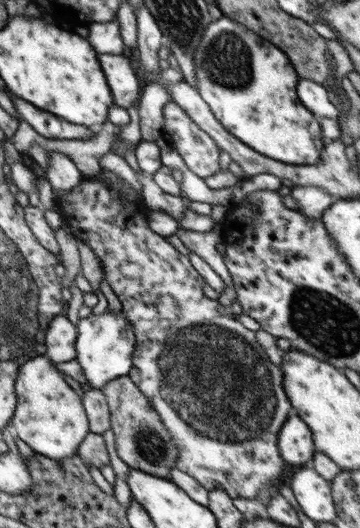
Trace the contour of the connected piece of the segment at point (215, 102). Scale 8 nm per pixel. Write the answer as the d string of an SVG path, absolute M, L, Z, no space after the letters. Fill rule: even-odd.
M222 16L206 27L195 48L193 61L196 89L228 133L255 152L284 164L316 165L320 162L324 146L319 119L299 99L297 84L300 77L285 52L243 24Z

